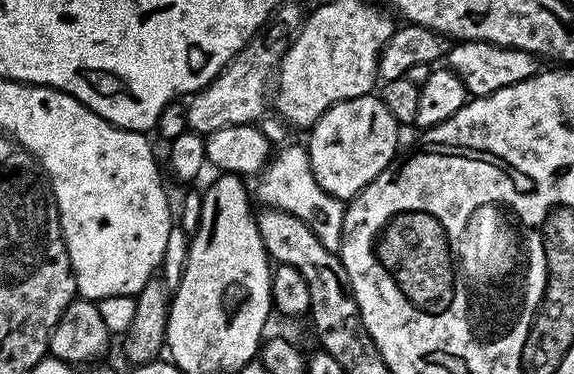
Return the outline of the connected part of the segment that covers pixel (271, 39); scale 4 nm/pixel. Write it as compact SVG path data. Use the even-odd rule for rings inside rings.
M267 32L250 40L241 51L224 66L201 91L194 93L186 101L187 126L192 132L207 137L213 130L221 130L225 126L238 124L255 124L262 114L263 107L269 104L269 77L278 65L288 41L283 40L279 32ZM271 72L271 73L270 73ZM267 75L268 80L267 80Z

